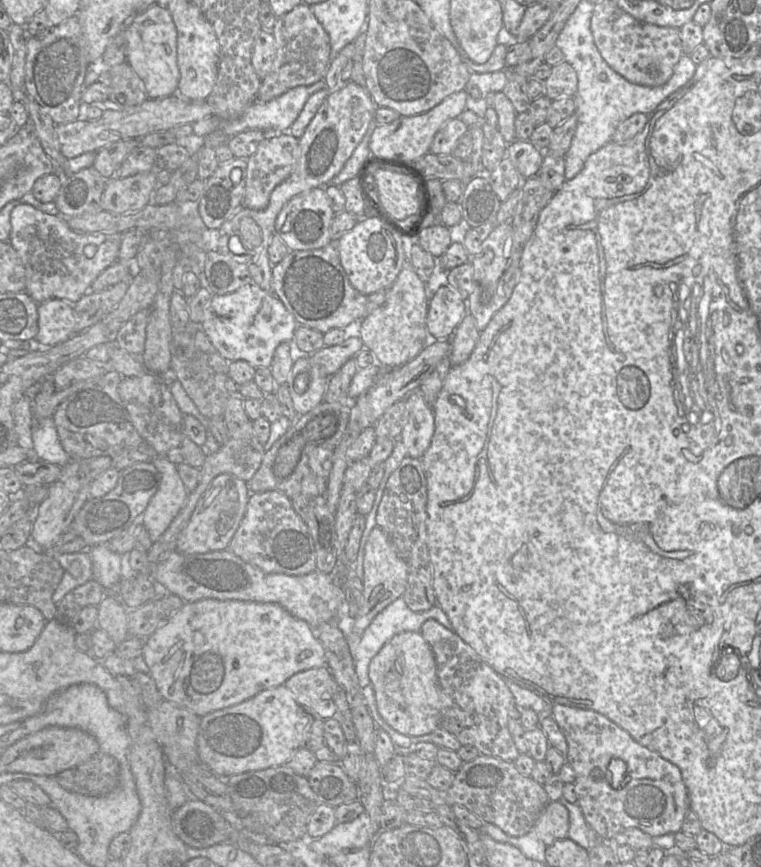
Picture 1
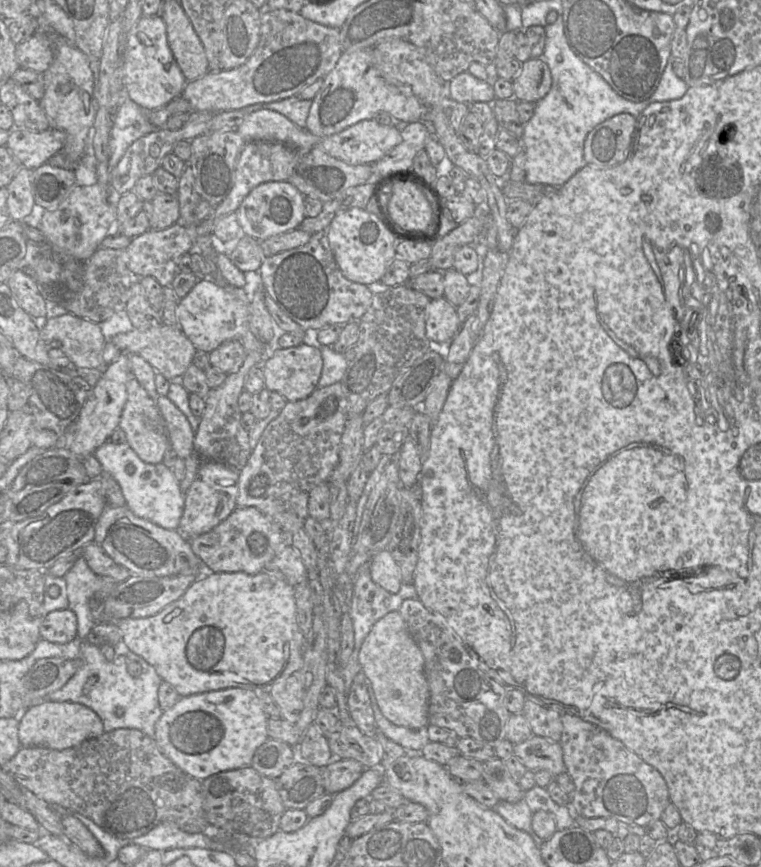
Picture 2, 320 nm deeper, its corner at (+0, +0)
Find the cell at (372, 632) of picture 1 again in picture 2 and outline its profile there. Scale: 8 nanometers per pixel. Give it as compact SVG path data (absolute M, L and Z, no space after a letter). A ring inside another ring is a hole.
M369 564L363 566L354 578L352 600L349 606L349 615L354 627L354 647L353 653L344 669L344 681L347 693L349 693L354 677L362 670L359 663L359 652L361 646L370 632L373 625L386 614L392 611L398 611L402 602L406 599L418 598L413 583L403 583L400 590L396 593L390 593L376 584L371 577Z

